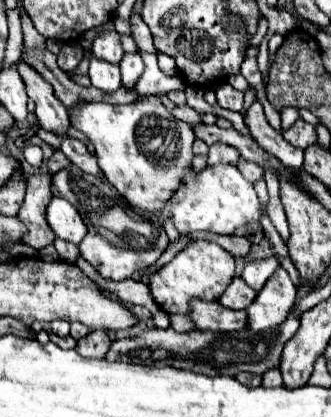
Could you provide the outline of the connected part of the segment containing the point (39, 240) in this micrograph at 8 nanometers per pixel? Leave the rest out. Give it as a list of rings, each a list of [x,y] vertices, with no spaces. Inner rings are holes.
[[[50,174],[48,176],[30,176],[28,178],[28,192],[24,198],[24,204],[20,206],[16,218],[26,226],[26,234],[22,236],[22,242],[40,250],[54,242],[54,232],[48,228],[44,208],[48,206],[48,200],[52,198],[50,192]]]

